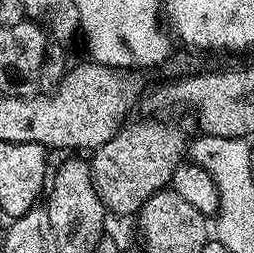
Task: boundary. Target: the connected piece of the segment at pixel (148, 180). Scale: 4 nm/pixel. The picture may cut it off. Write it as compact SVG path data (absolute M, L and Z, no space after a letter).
M133 123L124 126L122 131L105 141L105 145L94 148L92 155L95 156L89 159L95 192L110 214L111 211L115 215L134 216L138 213L153 193L170 184L189 147L189 139L183 136L179 127L150 127L147 123Z

